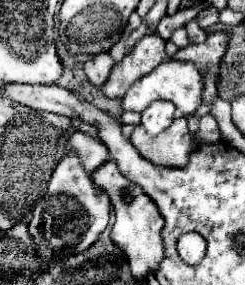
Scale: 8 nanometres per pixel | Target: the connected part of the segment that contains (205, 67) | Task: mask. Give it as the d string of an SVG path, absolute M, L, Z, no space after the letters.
M214 32L212 36L206 38L206 42L202 42L202 44L190 44L190 46L178 50L176 56L174 56L174 60L194 62L196 68L202 72L204 80L206 80L204 96L202 96L202 107L196 110L198 118L209 113L210 104L218 96L218 92L216 92L216 80L218 80L220 60L226 54L226 48L228 48L228 34L226 32Z

